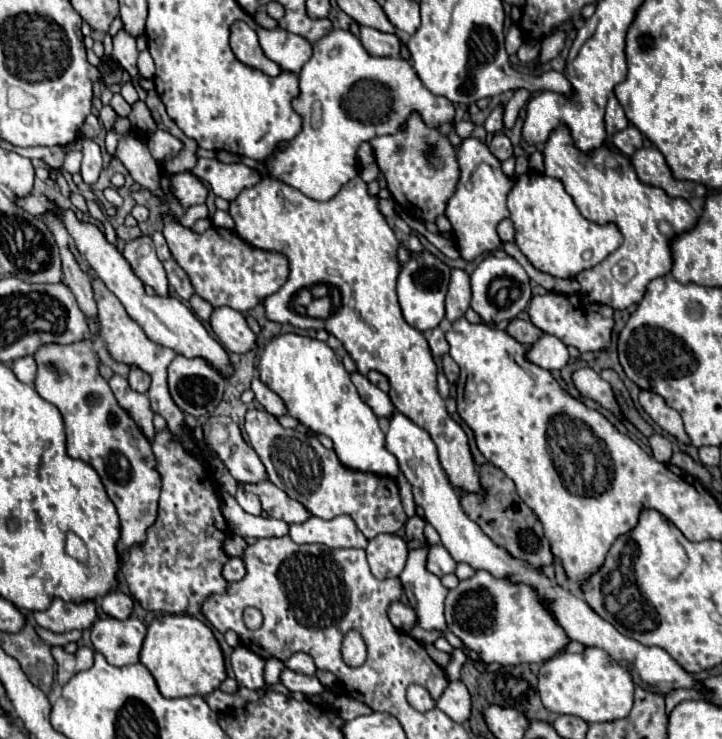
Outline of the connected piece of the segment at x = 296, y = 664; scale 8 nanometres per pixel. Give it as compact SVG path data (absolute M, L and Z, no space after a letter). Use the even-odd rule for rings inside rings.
M296 652L284 664L286 664L286 668L290 668L290 670L294 670L298 674L310 674L310 676L316 674L316 664L314 664L312 656L310 654L304 654L304 652Z

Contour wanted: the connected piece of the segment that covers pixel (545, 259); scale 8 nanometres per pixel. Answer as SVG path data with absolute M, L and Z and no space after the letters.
M528 172L518 176L518 182L512 186L508 194L508 210L510 210L510 220L514 222L516 228L516 246L522 250L522 254L532 262L532 266L540 272L552 274L556 278L574 278L582 270L594 268L598 262L602 262L608 254L612 254L620 244L622 244L622 232L618 230L616 224L606 222L606 224L596 224L580 214L576 208L572 196L564 190L562 182L556 178L550 178L546 174L538 172Z

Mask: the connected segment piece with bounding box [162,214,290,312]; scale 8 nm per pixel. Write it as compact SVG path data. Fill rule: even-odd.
M164 214L164 238L174 260L190 276L190 282L198 296L208 300L214 308L230 306L238 312L248 312L264 298L278 292L288 280L288 258L280 252L268 252L250 246L234 230L212 226L204 234L196 234L192 228L182 226L174 216Z

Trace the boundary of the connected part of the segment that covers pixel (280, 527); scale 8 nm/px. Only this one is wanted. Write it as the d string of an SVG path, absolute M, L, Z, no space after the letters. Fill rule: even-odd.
M220 488L220 498L222 498L222 514L232 534L238 534L244 538L270 538L270 536L288 534L288 524L284 520L246 514L240 508L240 504L222 488Z

